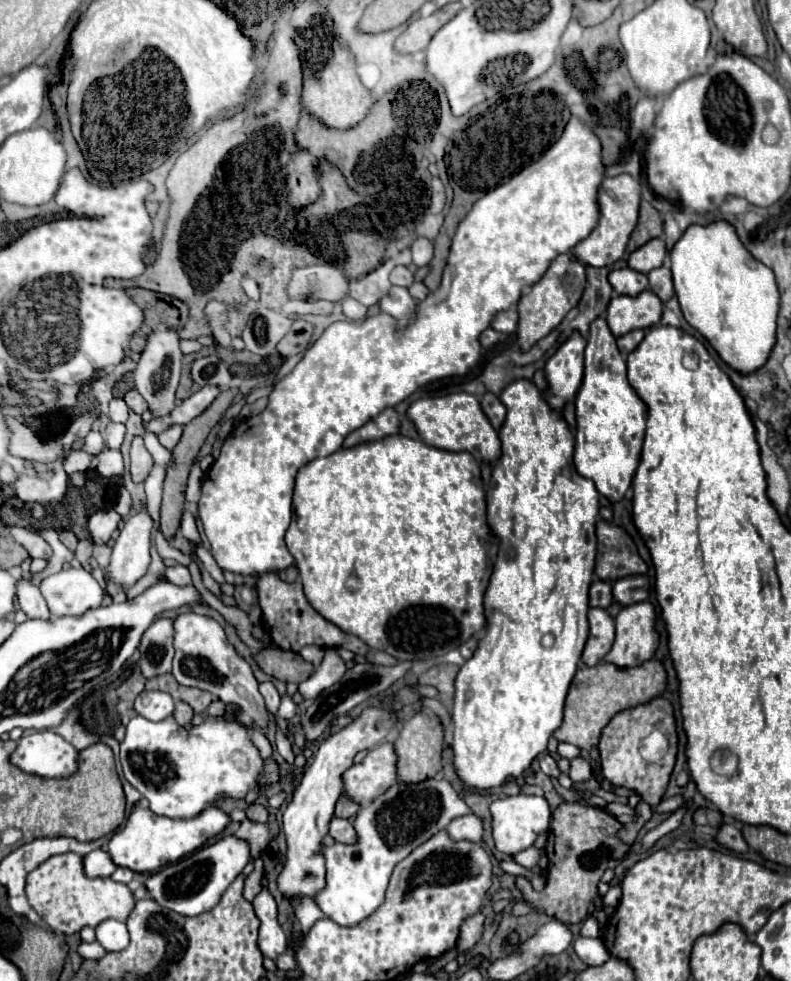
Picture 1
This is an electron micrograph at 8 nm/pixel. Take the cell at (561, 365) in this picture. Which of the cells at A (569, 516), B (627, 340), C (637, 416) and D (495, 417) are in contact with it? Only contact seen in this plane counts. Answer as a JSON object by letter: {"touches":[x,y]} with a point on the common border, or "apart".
{"A":{"touches":[548,402]},"B":"apart","C":{"touches":[584,371]},"D":"apart"}

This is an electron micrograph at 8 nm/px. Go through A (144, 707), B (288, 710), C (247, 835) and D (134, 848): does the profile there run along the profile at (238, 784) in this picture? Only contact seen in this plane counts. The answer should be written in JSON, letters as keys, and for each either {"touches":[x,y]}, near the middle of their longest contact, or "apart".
{"A":{"touches":[154,720]},"B":"apart","C":"apart","D":{"touches":[177,818]}}

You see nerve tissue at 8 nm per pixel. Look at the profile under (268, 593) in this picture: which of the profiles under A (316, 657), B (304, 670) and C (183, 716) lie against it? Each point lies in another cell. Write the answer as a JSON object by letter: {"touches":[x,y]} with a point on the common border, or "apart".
{"A":{"touches":[311,644]},"B":{"touches":[287,650]},"C":"apart"}

